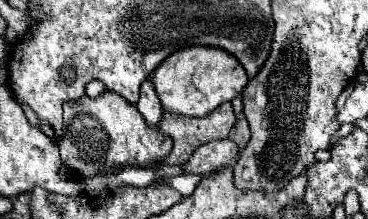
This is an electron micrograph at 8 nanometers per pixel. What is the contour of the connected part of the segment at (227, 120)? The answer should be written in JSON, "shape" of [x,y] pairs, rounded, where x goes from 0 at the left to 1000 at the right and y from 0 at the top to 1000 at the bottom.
{"shape":[[[628,466],[601,475],[579,521],[557,539],[503,539],[492,521],[448,521],[438,539],[438,594],[470,630],[470,685],[432,749],[497,749],[552,658],[573,639],[606,639],[639,575],[639,521]]]}

